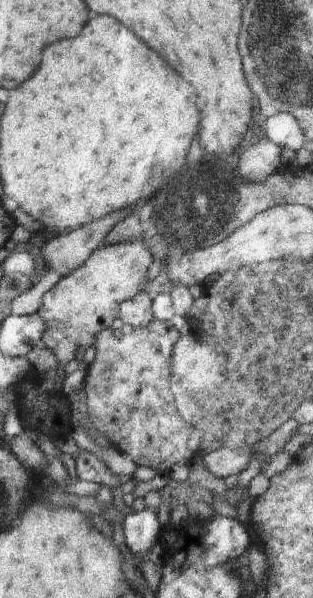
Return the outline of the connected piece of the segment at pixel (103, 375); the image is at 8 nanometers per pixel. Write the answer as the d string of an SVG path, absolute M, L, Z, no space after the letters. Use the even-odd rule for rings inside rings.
M153 319L147 326L124 324L119 329L103 329L96 338L95 360L88 366L85 377L87 415L96 431L104 433L112 446L127 453L137 465L148 465L158 473L169 475L173 465L189 465L194 453L200 453L203 432L181 418L172 399L168 383L171 375L171 357L180 334L165 321Z

